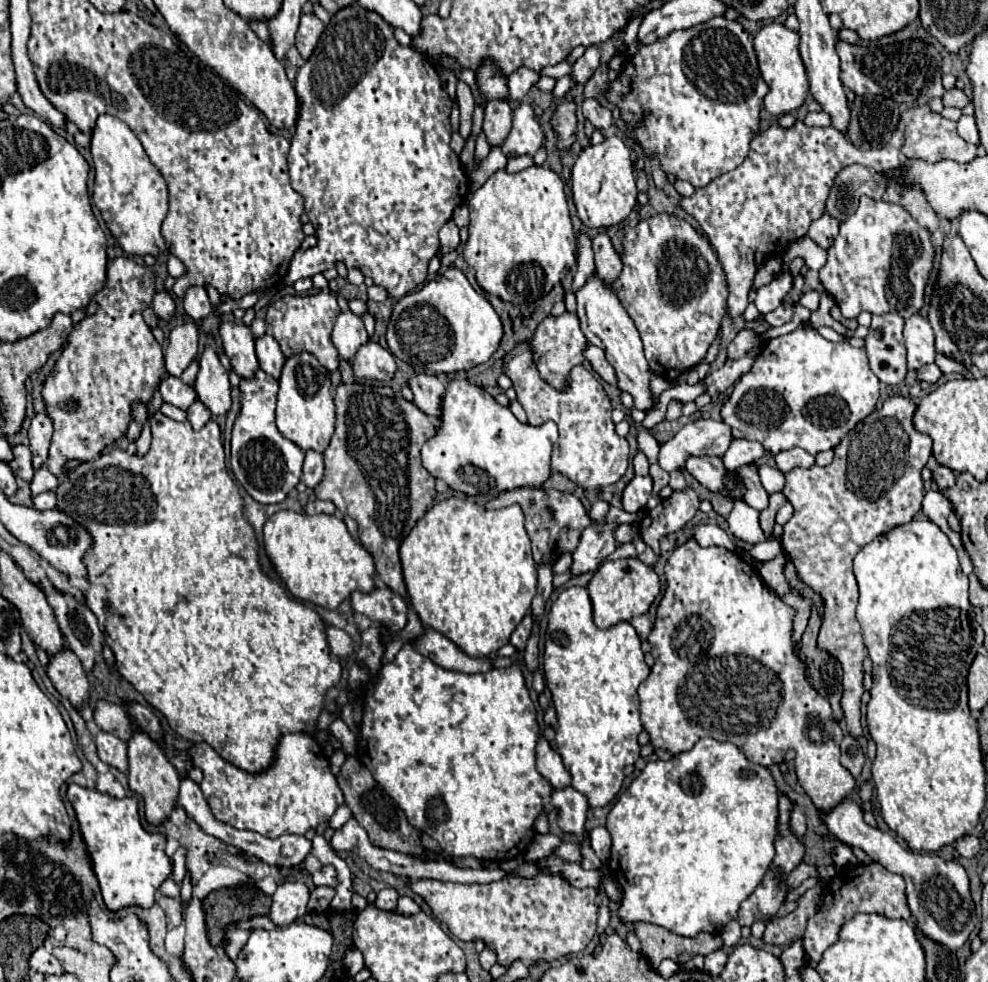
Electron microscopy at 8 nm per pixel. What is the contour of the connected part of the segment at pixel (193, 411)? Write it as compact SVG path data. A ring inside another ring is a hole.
M195 401L195 403L187 409L187 421L191 423L193 431L199 431L209 419L211 419L211 411L209 411L201 401Z

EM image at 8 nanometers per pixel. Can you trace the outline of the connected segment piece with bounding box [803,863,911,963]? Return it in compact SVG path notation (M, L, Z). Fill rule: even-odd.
M879 863L857 865L853 871L837 875L825 891L823 909L819 909L807 923L803 947L805 947L807 955L811 957L811 961L815 961L815 963L821 961L825 949L831 947L833 943L837 943L843 923L847 919L855 917L857 913L877 913L877 915L883 915L889 919L911 921L911 911L907 907L907 897L905 897L905 881L901 879L901 875L887 871Z

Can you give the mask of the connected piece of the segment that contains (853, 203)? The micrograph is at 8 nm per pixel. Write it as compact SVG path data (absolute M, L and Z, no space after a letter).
M849 165L841 169L833 181L833 187L829 191L827 203L825 203L825 215L835 217L839 223L843 223L847 217L851 217L857 211L859 199L863 195L871 199L881 199L881 195L889 187L889 175L881 175L875 171L869 171L861 165Z

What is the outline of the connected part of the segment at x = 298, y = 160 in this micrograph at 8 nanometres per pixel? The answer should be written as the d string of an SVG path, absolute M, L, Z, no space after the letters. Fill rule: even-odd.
M355 3L355 5L341 9L339 13L335 13L331 17L331 23L323 31L313 55L297 71L295 91L299 97L299 115L297 115L297 123L295 123L295 135L291 139L291 151L289 151L287 165L289 165L289 179L291 179L293 189L305 199L305 213L315 229L317 245L307 251L299 249L297 255L293 255L285 281L289 285L293 285L297 279L313 277L315 273L323 273L325 269L331 269L337 265L337 261L341 261L341 263L345 263L347 269L357 267L363 271L363 275L369 275L375 281L375 285L385 287L389 291L391 299L405 297L409 291L415 291L425 281L427 263L431 257L435 257L439 253L439 235L437 233L451 219L453 209L457 205L461 205L469 193L469 179L467 179L465 171L461 169L461 161L459 161L457 153L449 147L449 143L451 143L449 115L451 115L453 103L451 103L449 95L445 93L445 89L441 87L441 79L439 79L435 67L429 63L429 59L425 55L413 51L413 47L399 45L393 35L393 27L389 23L385 23L381 19L381 15Z

